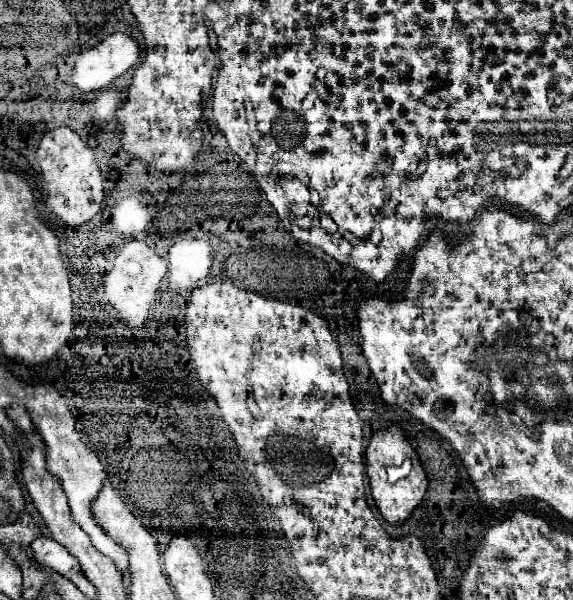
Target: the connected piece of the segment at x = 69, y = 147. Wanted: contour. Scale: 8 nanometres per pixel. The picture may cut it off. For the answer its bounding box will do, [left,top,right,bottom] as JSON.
[37,127,105,225]

